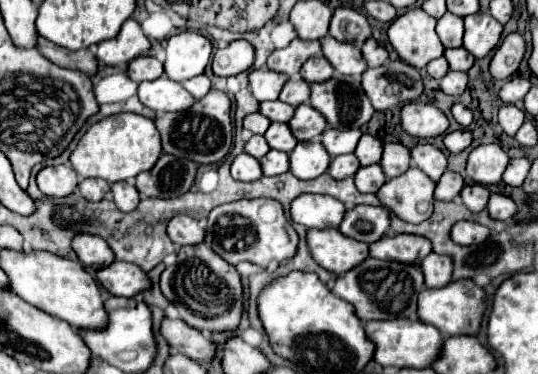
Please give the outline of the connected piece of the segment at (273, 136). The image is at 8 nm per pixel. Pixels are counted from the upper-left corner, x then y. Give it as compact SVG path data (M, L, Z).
M274 122L274 124L270 124L270 128L266 130L264 136L266 136L270 148L274 148L274 150L282 150L282 152L292 152L294 146L298 144L298 140L294 138L290 126L288 126L288 124L282 124L282 122Z

